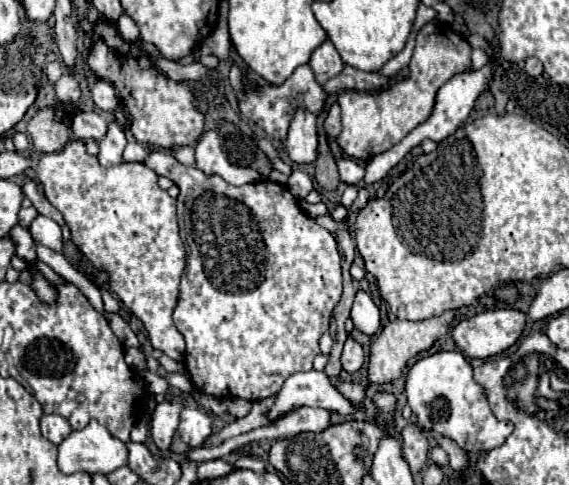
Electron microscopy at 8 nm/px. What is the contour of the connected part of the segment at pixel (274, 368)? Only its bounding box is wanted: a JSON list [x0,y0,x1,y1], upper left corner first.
[145,151,341,401]

